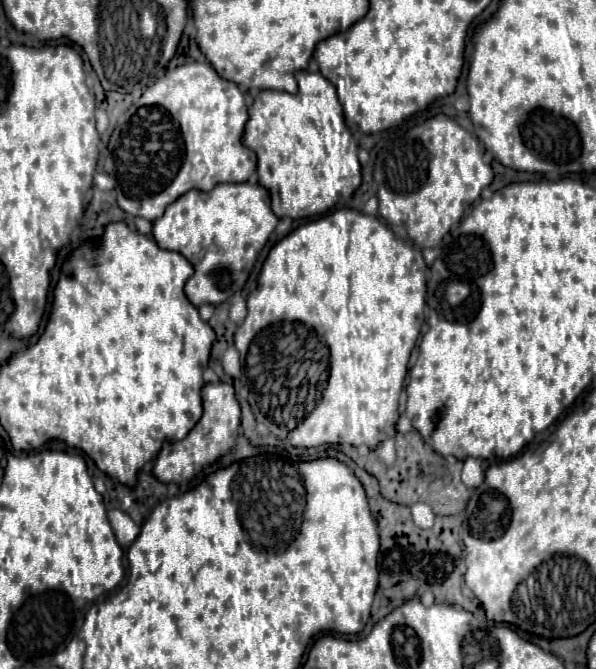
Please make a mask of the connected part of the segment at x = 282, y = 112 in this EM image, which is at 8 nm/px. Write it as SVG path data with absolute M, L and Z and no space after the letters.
M296 71L294 77L298 81L296 95L276 89L264 89L258 93L254 103L248 107L248 121L244 127L242 143L248 149L252 149L258 157L258 183L270 193L274 215L304 219L304 217L322 215L330 211L340 199L352 197L352 193L358 189L362 181L362 175L356 157L358 145L344 123L342 107L334 85L326 81L318 71L316 73Z

